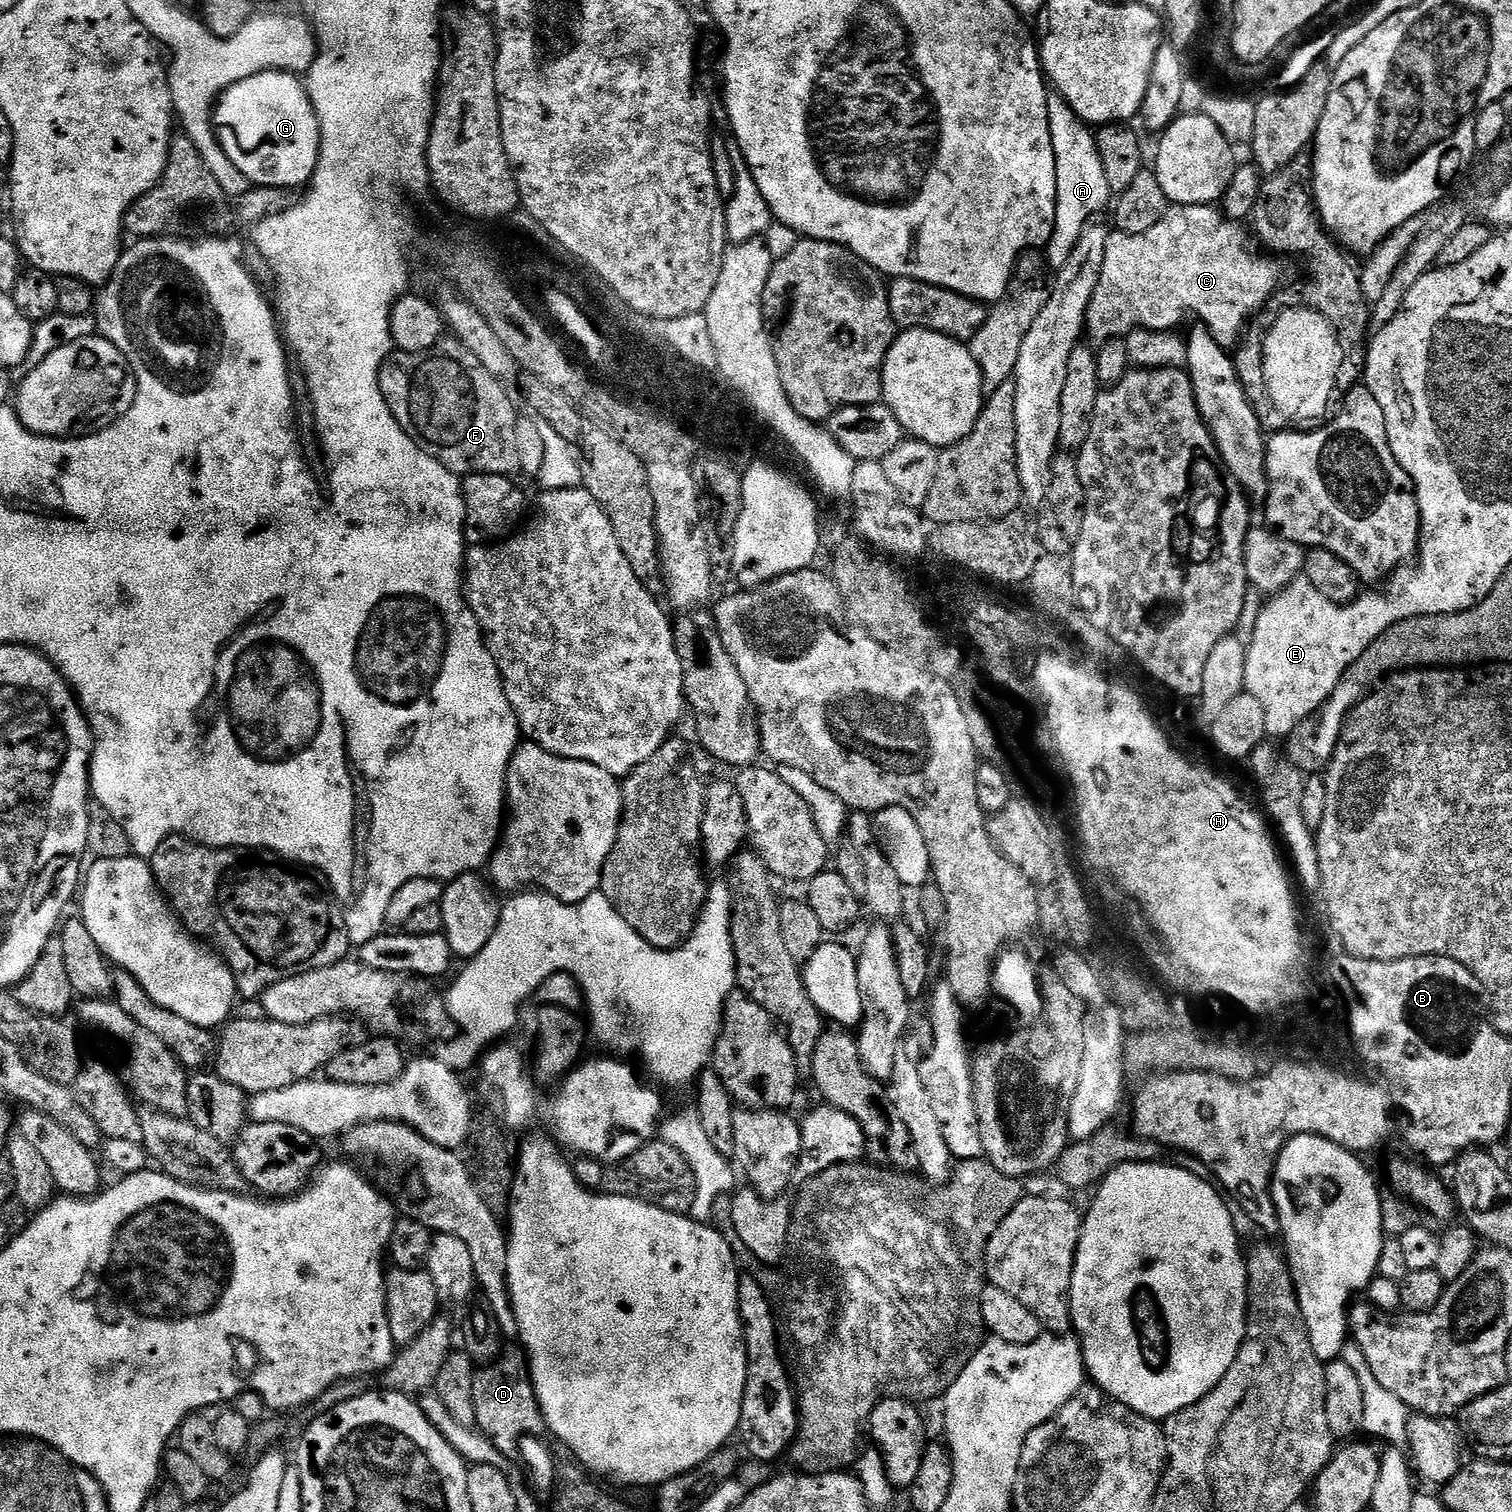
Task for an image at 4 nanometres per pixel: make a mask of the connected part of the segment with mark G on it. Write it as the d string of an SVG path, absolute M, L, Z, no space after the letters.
M263 72L230 85L216 101L212 123L222 150L253 185L303 189L316 172L320 120L297 73Z

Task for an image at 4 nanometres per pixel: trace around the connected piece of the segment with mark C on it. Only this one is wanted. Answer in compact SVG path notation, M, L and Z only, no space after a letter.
M1172 204L1165 212L1165 216L1156 226L1142 234L1128 234L1113 231L1106 242L1106 259L1102 262L1102 274L1098 282L1098 290L1094 290L1094 298L1090 298L1088 313L1084 319L1087 339L1092 339L1093 345L1105 344L1107 340L1127 337L1128 333L1138 328L1154 330L1155 332L1170 332L1179 329L1179 324L1193 312L1199 323L1210 330L1210 334L1226 350L1232 350L1239 345L1247 327L1252 323L1255 315L1260 309L1268 305L1268 301L1276 295L1280 284L1280 272L1267 260L1267 255L1259 256L1256 253L1257 245L1250 235L1249 229L1243 223L1229 220L1219 207L1211 204Z

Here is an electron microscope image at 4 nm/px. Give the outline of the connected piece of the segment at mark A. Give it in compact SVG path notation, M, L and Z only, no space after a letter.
M1060 95L1048 97L1048 113L1050 114L1050 142L1054 142L1054 162L1058 178L1058 194L1056 195L1056 225L1050 242L1046 245L1046 259L1053 269L1066 266L1066 258L1078 246L1078 238L1088 224L1113 199L1114 193L1106 182L1106 170L1102 170L1102 158L1098 154L1096 137L1093 129L1085 124L1078 114Z

